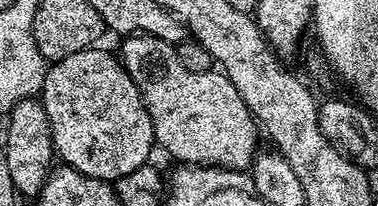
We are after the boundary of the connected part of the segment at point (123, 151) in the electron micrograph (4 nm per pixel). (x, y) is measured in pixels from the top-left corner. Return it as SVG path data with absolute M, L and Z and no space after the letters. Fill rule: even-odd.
M99 49L73 52L73 56L65 56L65 60L50 63L41 91L41 101L49 116L56 155L85 176L114 183L121 176L129 176L129 172L137 172L137 168L148 165L150 158L147 157L151 149L156 149L157 143L153 120L149 120L149 112L137 84L133 84L129 72L125 72L122 61L112 51L111 55L109 51Z

